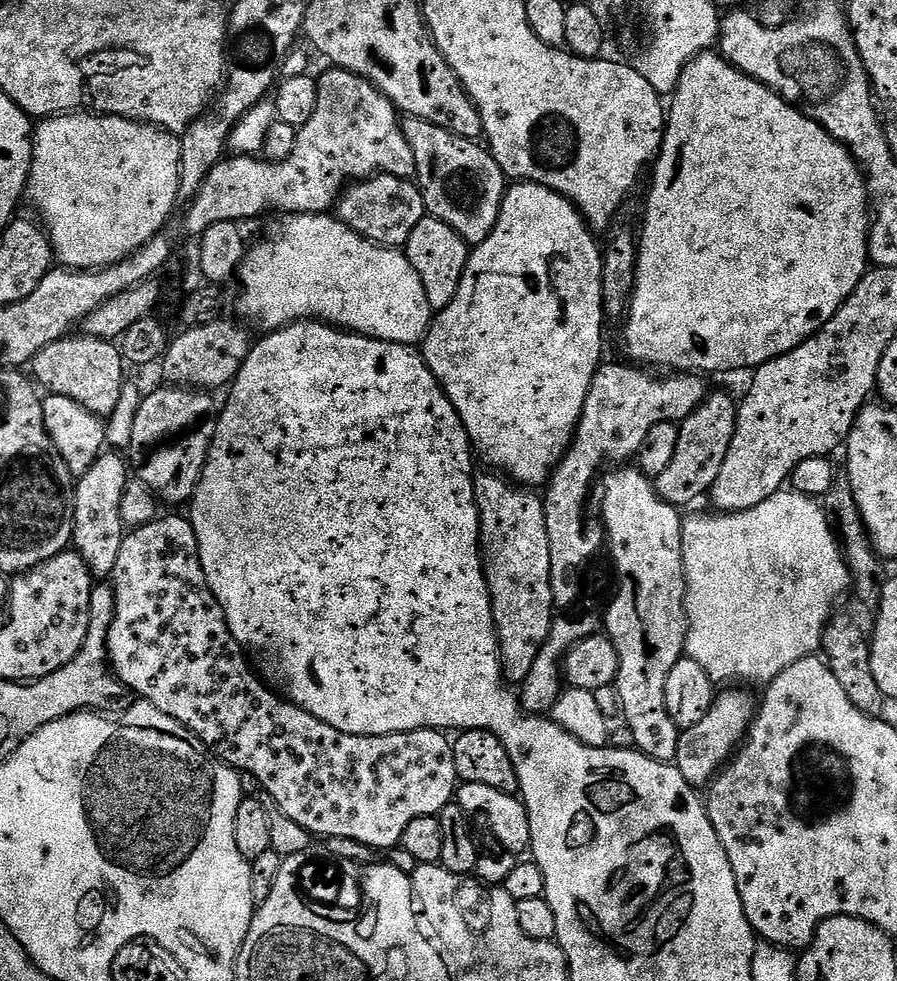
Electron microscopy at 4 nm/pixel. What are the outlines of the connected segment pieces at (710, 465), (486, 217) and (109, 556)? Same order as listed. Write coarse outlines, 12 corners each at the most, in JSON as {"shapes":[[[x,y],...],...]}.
{"shapes":[[[709,391],[679,421],[674,458],[654,477],[667,504],[711,493],[737,411]],[[405,117],[427,215],[469,246],[498,222],[491,151]],[[105,451],[74,484],[72,544],[111,577],[130,468]]]}

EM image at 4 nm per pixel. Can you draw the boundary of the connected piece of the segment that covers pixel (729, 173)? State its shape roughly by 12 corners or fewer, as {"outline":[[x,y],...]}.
{"outline":[[682,70],[624,348],[755,370],[869,271],[848,147]]}

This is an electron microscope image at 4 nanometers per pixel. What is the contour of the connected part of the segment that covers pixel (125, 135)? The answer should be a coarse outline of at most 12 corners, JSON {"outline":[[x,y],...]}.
{"outline":[[88,110],[32,133],[27,199],[63,267],[138,251],[180,136]]}

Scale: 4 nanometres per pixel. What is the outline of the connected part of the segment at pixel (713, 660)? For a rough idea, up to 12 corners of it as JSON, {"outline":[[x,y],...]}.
{"outline":[[813,497],[683,517],[687,659],[767,686],[846,562]]}

